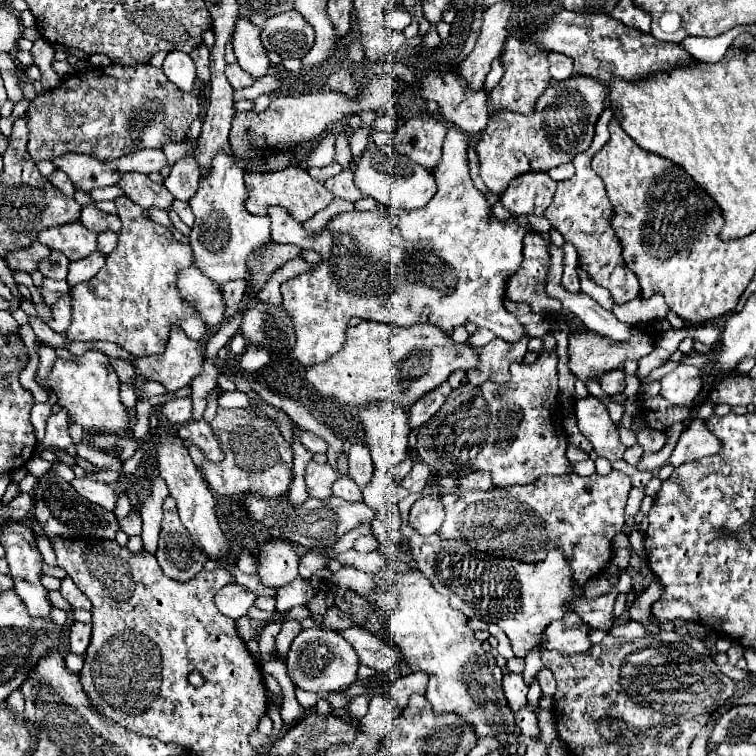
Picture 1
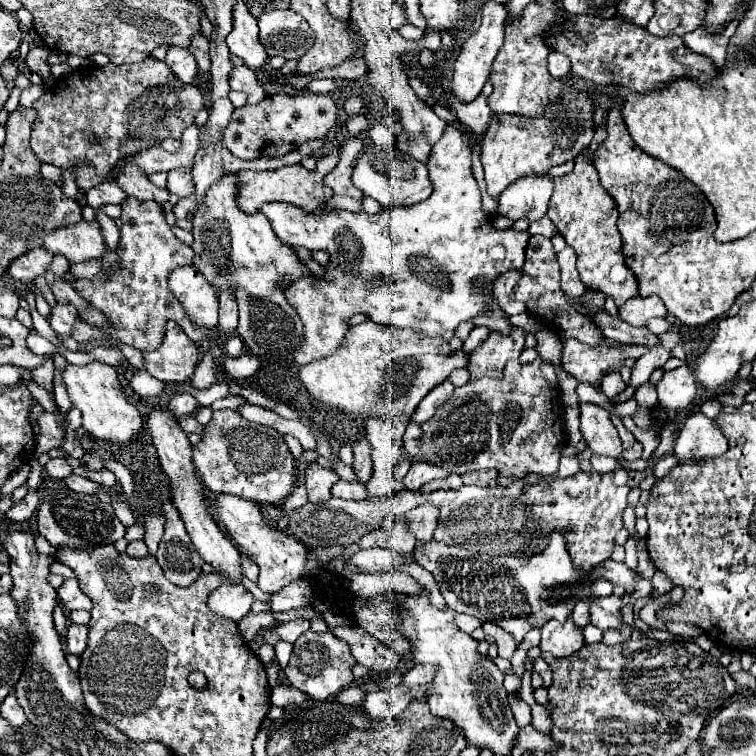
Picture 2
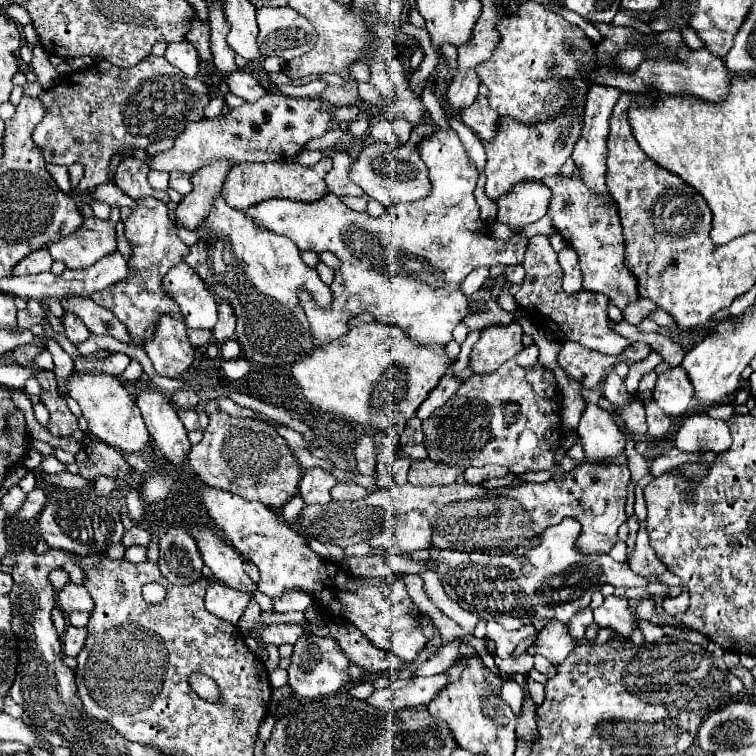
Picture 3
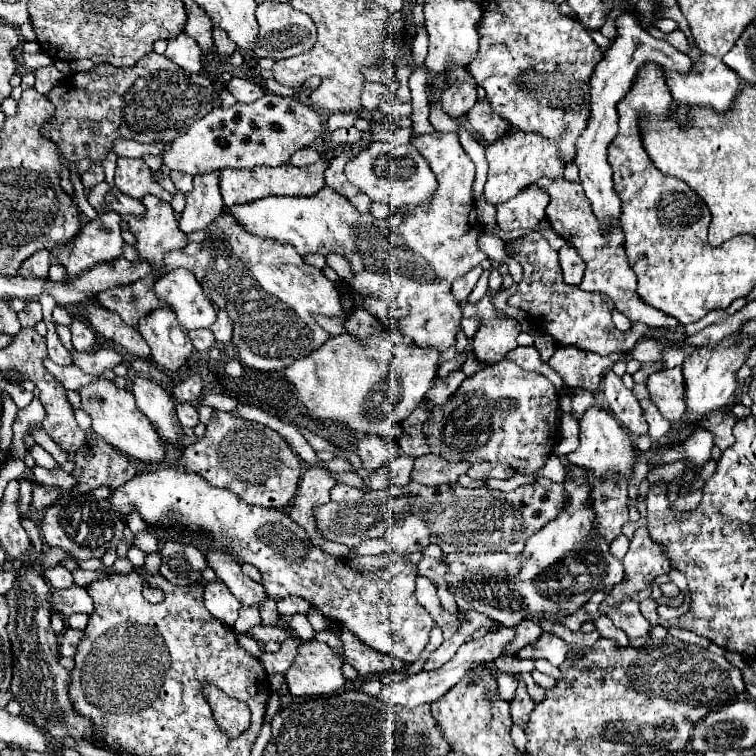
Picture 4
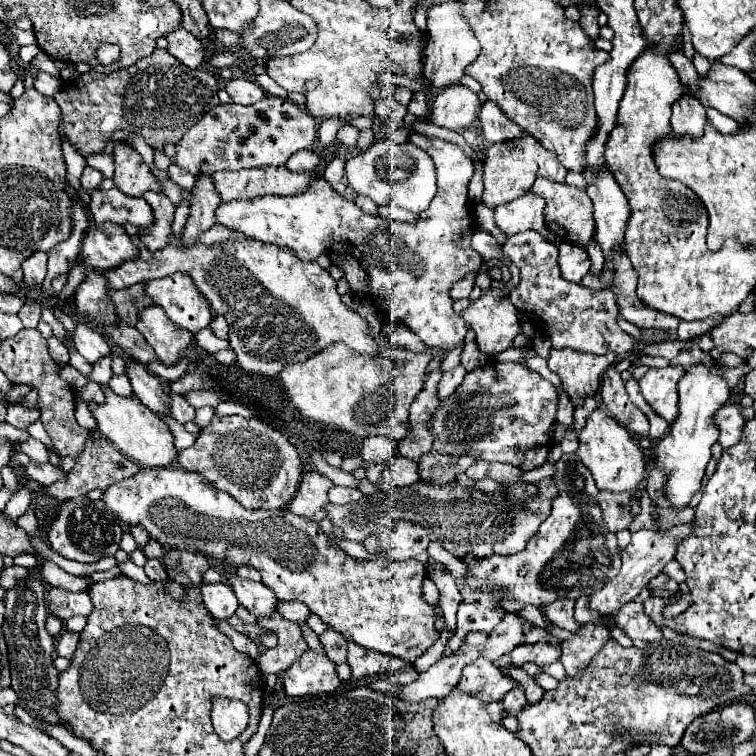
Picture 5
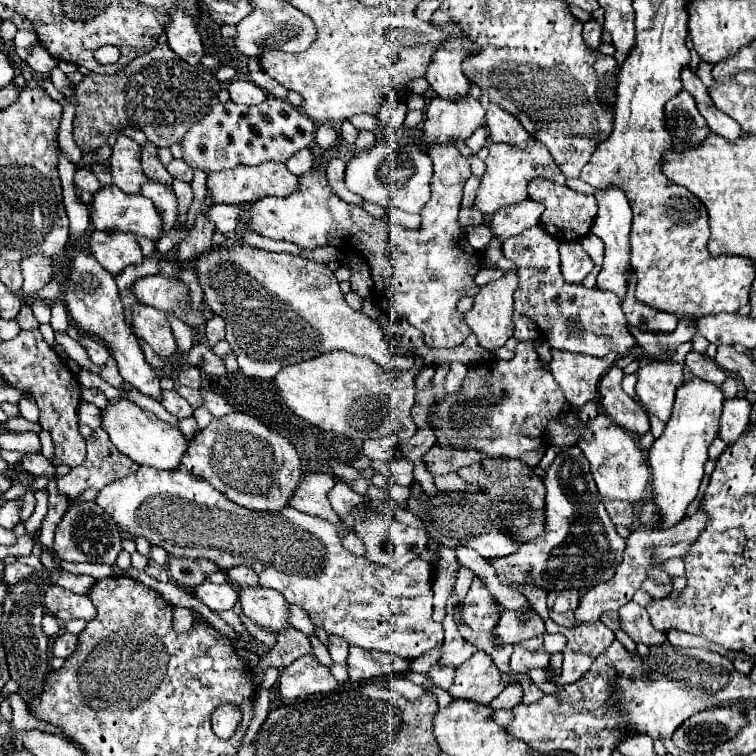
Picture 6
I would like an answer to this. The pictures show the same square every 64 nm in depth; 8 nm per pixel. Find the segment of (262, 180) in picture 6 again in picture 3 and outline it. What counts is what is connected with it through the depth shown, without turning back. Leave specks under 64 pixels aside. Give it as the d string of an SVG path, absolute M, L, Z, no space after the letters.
M322 158L316 166L300 166L298 162L266 162L266 164L250 164L250 166L234 166L230 168L224 186L222 186L222 198L228 206L242 210L252 204L258 204L268 198L290 198L290 200L302 200L302 202L314 202L326 194L326 182L324 176L332 168L330 158Z

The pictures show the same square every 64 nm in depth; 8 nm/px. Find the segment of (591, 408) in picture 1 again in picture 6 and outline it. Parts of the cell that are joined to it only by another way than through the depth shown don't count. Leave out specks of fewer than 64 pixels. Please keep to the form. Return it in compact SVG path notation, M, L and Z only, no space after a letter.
M598 414L594 420L590 420L590 430L594 430L594 442L578 442L578 446L590 460L592 476L600 496L638 504L644 498L644 490L648 488L650 482L650 470L646 470L642 450L636 446L630 434L626 434L620 426L614 426L610 418L606 418L604 414Z

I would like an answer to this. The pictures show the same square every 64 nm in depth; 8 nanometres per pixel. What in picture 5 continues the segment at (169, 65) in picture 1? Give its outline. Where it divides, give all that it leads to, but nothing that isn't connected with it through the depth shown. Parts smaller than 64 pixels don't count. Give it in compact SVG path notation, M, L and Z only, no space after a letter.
M182 24L170 32L166 36L168 40L168 52L180 60L184 66L192 66L192 68L198 68L204 60L204 48L202 48L202 42L190 32L186 30Z

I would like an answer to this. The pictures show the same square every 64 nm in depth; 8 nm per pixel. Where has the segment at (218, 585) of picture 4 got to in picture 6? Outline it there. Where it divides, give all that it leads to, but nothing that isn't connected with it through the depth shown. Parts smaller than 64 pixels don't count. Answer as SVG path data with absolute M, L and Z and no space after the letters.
M202 582L194 588L194 596L204 602L210 610L230 610L238 602L238 592L232 584L212 584Z

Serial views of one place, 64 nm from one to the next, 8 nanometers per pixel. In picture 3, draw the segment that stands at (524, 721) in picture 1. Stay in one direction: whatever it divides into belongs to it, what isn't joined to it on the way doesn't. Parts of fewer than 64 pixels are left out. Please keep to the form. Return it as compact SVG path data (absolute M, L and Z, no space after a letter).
M508 678L508 680L504 680L504 684L502 684L502 698L508 702L508 706L516 712L516 714L520 714L520 708L522 708L522 690L520 690L520 686L518 686L518 682L514 680L514 678Z

